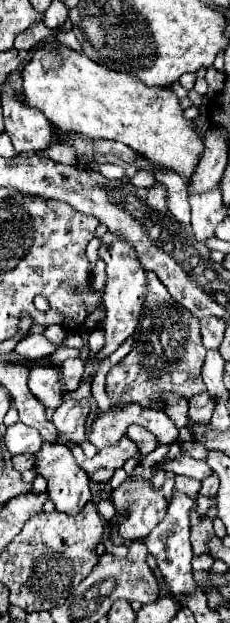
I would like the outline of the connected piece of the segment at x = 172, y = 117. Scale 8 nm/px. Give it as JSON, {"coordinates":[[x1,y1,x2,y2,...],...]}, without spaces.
{"coordinates":[[59,44,59,50,49,56,43,54,43,48,35,50,31,62,23,70,23,92,23,102,43,112,45,118,57,124,57,128,63,132,77,132,93,140,123,142,153,164,177,172,187,184,203,154,203,136,199,136,195,122,183,116,185,110,181,108,179,98,171,88,149,88,139,78,95,64,85,54,77,54,65,44]]}

